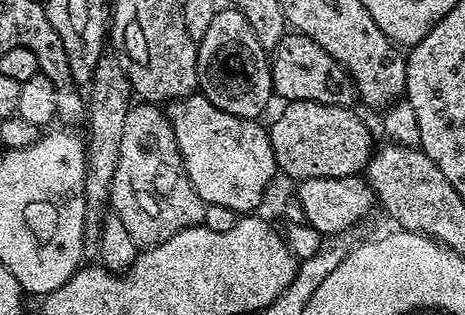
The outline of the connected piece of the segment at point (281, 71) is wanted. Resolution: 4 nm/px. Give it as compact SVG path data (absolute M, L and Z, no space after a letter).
M295 32L285 33L284 38L271 51L272 88L277 99L289 102L317 102L331 106L353 105L357 101L356 85L346 76L340 63L335 62L312 38Z

